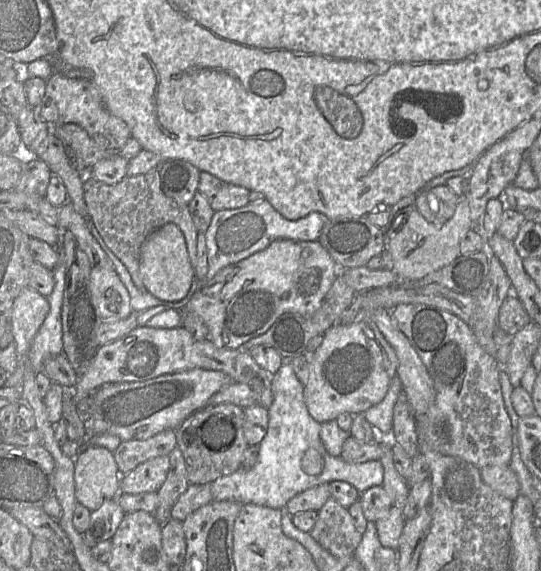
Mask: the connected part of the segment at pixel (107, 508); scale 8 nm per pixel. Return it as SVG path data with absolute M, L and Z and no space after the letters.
M116 498L104 501L98 509L91 512L89 527L82 533L84 543L92 548L99 542L110 540L115 534L125 514L126 513L120 507Z

